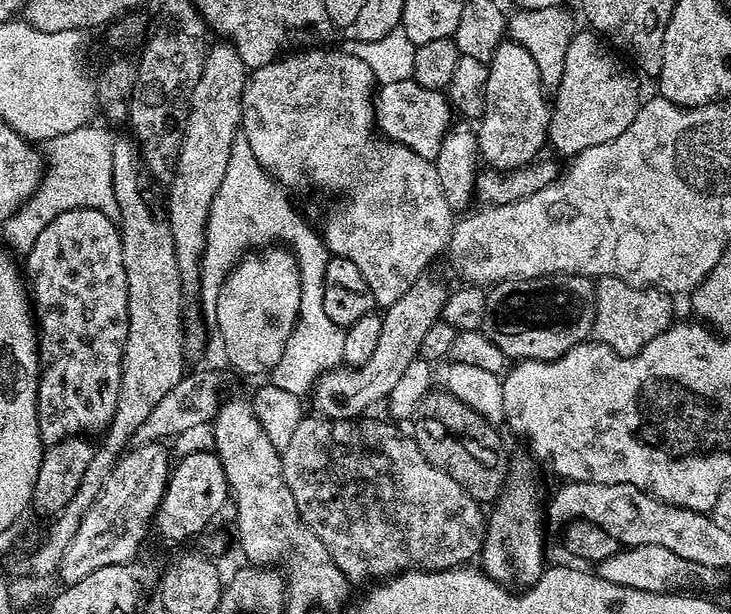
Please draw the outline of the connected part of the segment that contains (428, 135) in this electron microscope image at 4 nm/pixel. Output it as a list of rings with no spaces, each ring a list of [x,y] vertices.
[[[389,79],[379,85],[374,96],[376,109],[376,127],[379,135],[394,144],[401,144],[422,158],[435,161],[438,150],[442,150],[442,138],[454,123],[452,105],[444,92],[426,90],[418,86],[415,80],[394,82]]]

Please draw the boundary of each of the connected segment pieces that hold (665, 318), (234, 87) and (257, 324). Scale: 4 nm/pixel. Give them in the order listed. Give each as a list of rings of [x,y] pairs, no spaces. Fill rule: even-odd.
[[[601,276],[595,281],[596,309],[592,336],[595,343],[605,344],[619,356],[636,356],[658,334],[674,323],[672,316],[673,297],[658,288],[639,288],[626,283],[622,278]]]
[[[230,42],[213,43],[204,57],[202,74],[188,98],[188,117],[176,167],[171,173],[172,189],[168,192],[166,215],[174,238],[174,254],[185,289],[195,289],[200,283],[200,259],[206,242],[206,226],[214,194],[226,178],[226,165],[230,163],[230,146],[241,131],[242,94],[249,73],[238,50]]]
[[[268,246],[263,250],[253,251],[251,254],[245,255],[244,259],[233,268],[230,275],[224,279],[224,284],[220,288],[220,293],[216,296],[216,315],[214,323],[220,331],[220,340],[224,343],[224,352],[228,355],[228,360],[240,372],[245,372],[248,376],[260,376],[271,373],[274,366],[278,366],[278,358],[282,358],[282,352],[286,350],[286,344],[290,338],[290,334],[296,325],[296,316],[300,312],[300,271],[296,269],[296,262],[293,253],[284,246]]]

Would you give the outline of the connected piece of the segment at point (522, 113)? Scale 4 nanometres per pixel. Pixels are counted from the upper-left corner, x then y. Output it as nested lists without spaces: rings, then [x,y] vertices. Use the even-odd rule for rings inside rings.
[[[511,38],[505,39],[488,64],[484,112],[476,134],[483,163],[489,169],[510,172],[533,163],[541,155],[539,152],[549,143],[550,100],[544,95],[546,89],[542,78],[538,78],[534,58]]]

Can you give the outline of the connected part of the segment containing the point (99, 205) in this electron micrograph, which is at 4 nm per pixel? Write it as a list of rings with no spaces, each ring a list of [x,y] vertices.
[[[96,127],[70,130],[68,134],[62,134],[43,145],[42,156],[46,161],[46,167],[43,169],[40,185],[36,187],[33,196],[17,208],[16,215],[2,228],[2,232],[8,235],[8,244],[13,248],[13,253],[27,254],[34,246],[38,234],[42,234],[42,230],[46,230],[46,226],[50,226],[50,222],[54,222],[58,214],[89,208],[111,217],[118,210],[112,185],[114,136],[106,129]]]

